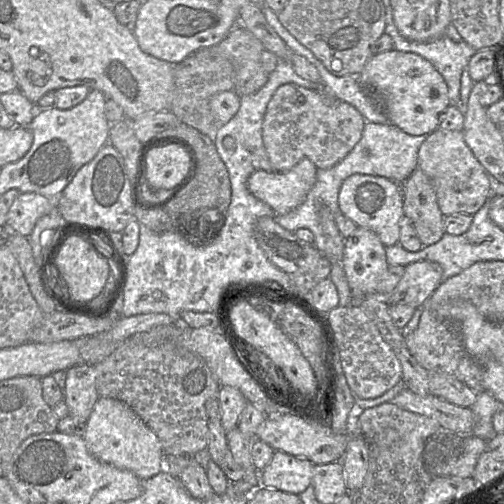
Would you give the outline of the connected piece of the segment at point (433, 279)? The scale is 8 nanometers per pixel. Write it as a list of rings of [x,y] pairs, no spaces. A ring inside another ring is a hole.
[[[432,261],[413,262],[405,267],[404,274],[394,291],[386,296],[389,304],[421,307],[442,282],[442,267]]]

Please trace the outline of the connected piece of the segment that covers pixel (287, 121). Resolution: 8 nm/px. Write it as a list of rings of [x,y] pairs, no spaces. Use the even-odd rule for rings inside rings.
[[[283,84],[277,88],[270,101],[262,124],[262,140],[272,170],[288,172],[303,159],[309,159],[317,169],[328,169],[336,165],[354,148],[362,137],[366,120],[347,102],[327,102],[322,94],[297,84]]]

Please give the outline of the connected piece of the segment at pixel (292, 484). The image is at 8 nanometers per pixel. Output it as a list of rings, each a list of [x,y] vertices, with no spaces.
[[[274,451],[268,465],[260,472],[260,486],[300,495],[312,484],[315,465],[282,451]]]

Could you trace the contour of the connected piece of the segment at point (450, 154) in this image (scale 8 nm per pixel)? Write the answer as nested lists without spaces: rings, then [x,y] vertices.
[[[436,129],[431,132],[418,150],[418,167],[431,180],[438,206],[444,216],[473,216],[492,196],[488,171],[466,144],[462,131]]]

